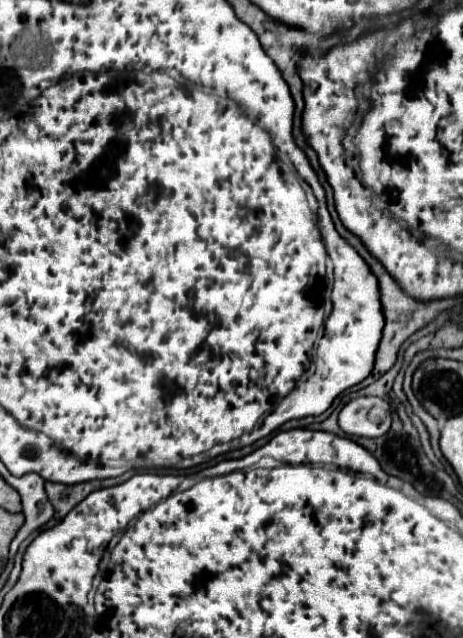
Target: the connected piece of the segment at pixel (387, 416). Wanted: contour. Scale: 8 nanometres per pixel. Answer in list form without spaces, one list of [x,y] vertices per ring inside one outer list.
[[[360,396],[342,408],[338,422],[340,428],[350,436],[376,438],[388,432],[392,414],[386,400],[374,396]]]

